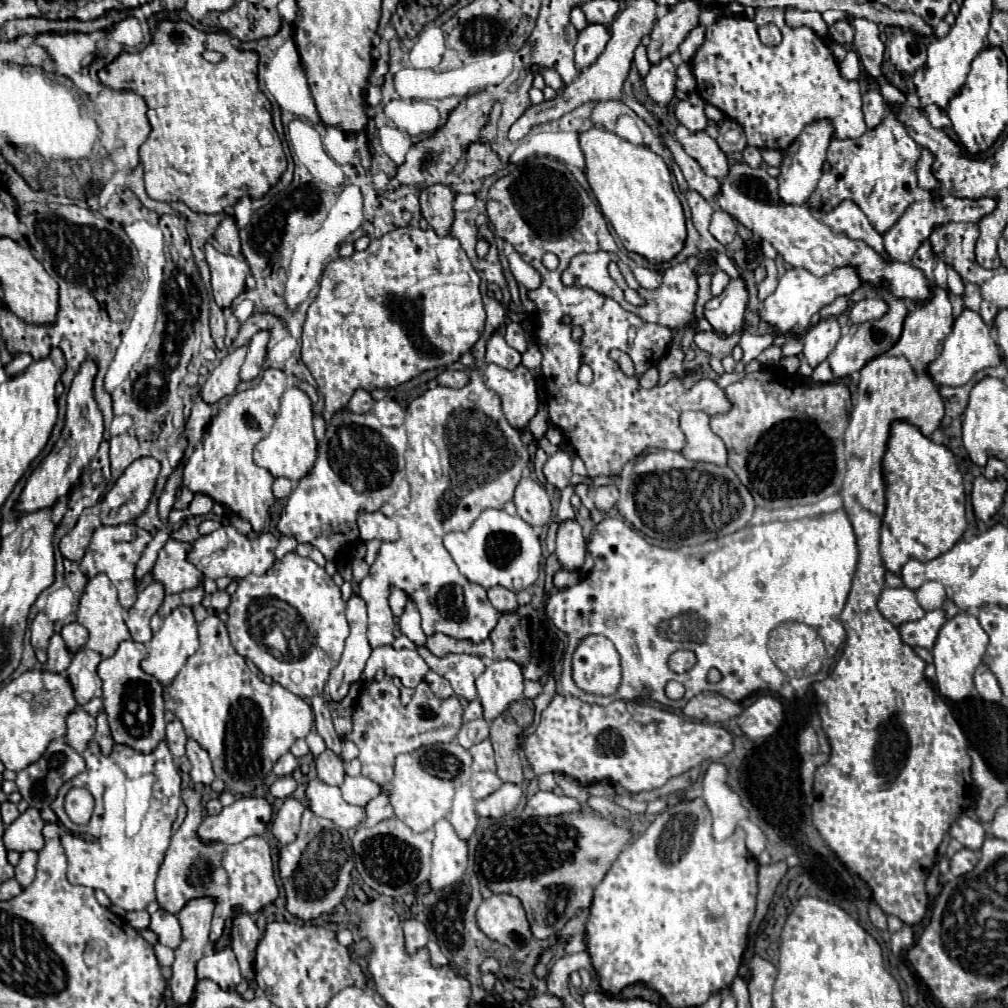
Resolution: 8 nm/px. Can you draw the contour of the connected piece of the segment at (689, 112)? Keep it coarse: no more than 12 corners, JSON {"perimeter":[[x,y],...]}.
{"perimeter":[[698,93],[674,105],[676,119],[690,131],[704,131],[704,99]]}

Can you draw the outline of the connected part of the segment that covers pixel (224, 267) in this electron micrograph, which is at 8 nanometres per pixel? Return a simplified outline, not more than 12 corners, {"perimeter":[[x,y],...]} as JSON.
{"perimeter":[[212,241],[206,261],[214,301],[228,307],[244,291],[250,267],[242,255],[218,253]]}

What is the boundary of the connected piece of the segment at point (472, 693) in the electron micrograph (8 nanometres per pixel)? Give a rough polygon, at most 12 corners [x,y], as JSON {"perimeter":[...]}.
{"perimeter":[[405,635],[394,648],[418,651],[434,673],[446,677],[458,697],[476,699],[474,679],[486,669],[482,657],[448,653],[436,657]]}

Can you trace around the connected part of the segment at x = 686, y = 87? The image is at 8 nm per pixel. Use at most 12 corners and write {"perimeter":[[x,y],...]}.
{"perimeter":[[688,63],[676,69],[676,89],[692,93],[696,81]]}

